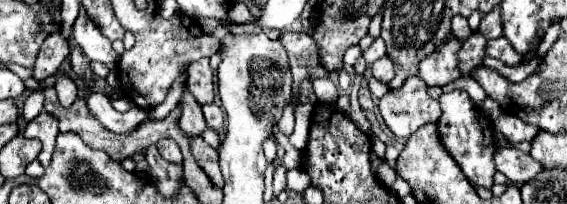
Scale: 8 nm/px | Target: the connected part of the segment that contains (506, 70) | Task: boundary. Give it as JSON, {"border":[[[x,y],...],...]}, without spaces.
{"border":[[[484,57],[482,63],[484,63],[488,69],[498,71],[498,73],[500,73],[504,79],[508,79],[510,83],[520,83],[520,81],[524,81],[528,75],[532,75],[532,73],[536,71],[540,59],[532,57],[528,63],[520,63],[520,65],[516,65],[516,67],[506,67],[502,61],[498,61],[498,59],[494,59],[494,57]]]}

